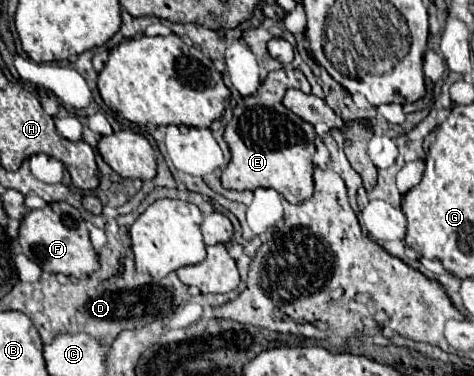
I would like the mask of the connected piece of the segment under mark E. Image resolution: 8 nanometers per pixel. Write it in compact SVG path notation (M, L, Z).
M279 69L267 73L255 95L241 99L235 105L233 117L225 127L225 141L231 149L231 161L221 175L225 189L275 189L295 205L313 195L313 155L317 135L311 123L305 123L283 105L283 95L289 87L311 93L309 83L299 69Z

